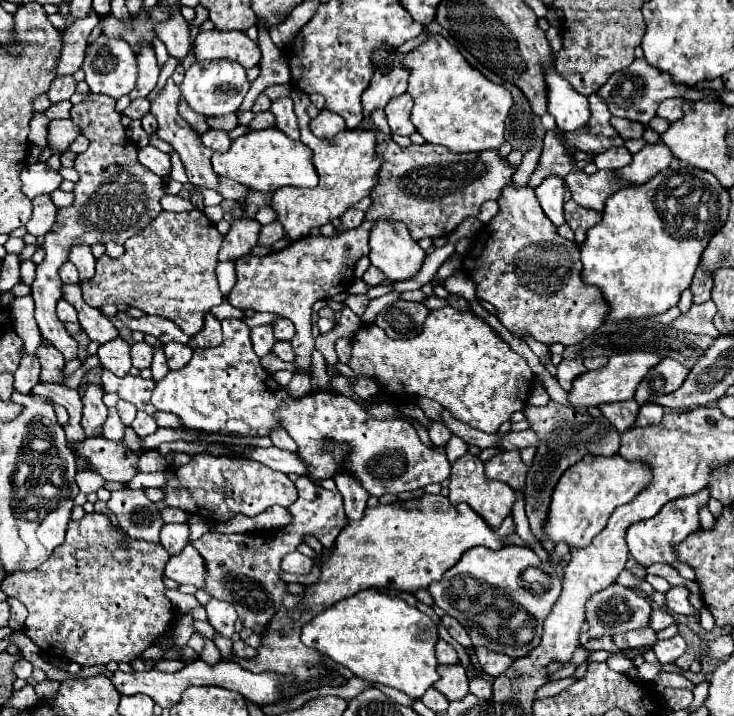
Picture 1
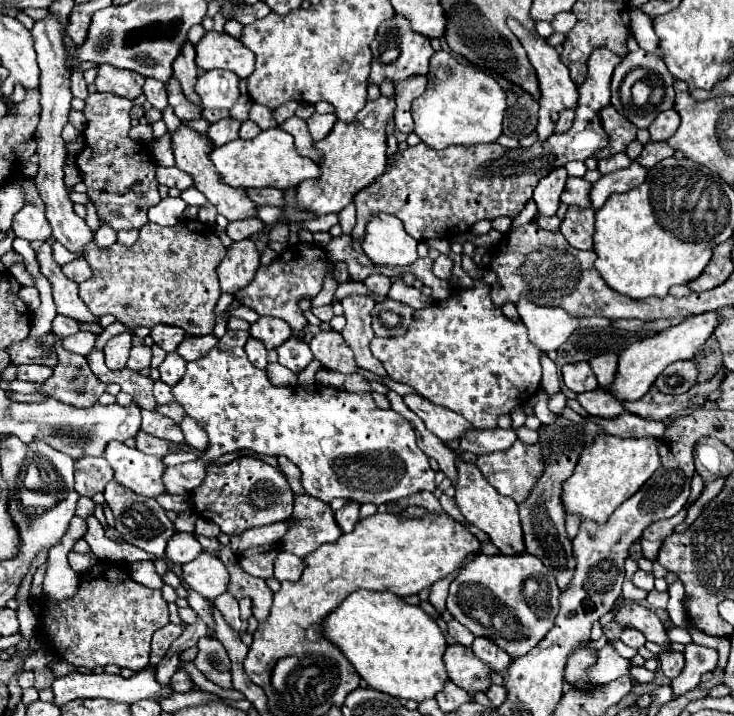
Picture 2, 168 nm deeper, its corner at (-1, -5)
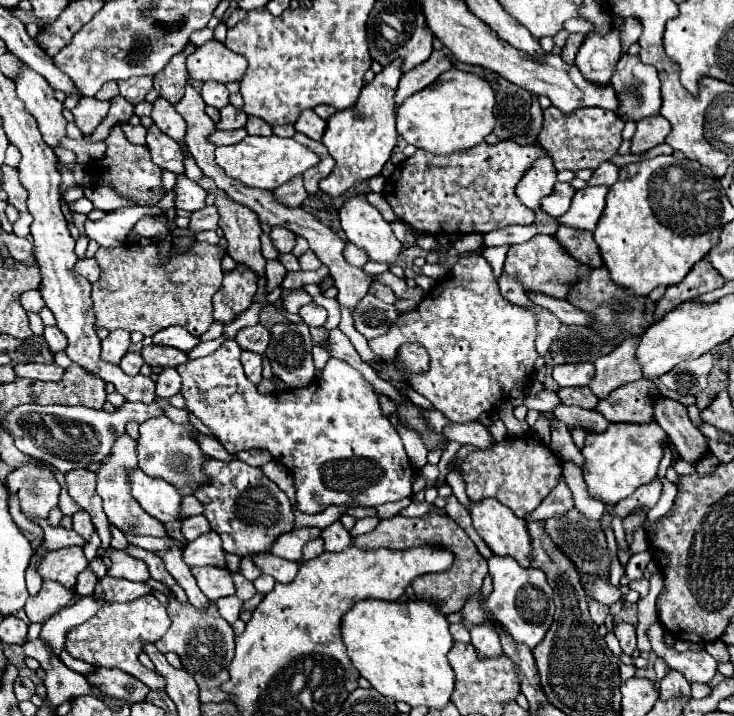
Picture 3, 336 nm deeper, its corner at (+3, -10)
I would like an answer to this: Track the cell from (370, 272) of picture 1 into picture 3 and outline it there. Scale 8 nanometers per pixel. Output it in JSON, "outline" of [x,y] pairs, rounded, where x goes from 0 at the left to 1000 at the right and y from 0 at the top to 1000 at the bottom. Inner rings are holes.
{"outline":[[[505,395],[505,401],[503,401],[503,409],[505,412],[511,412],[514,418],[519,418],[519,420],[525,420],[525,423],[538,423],[541,420],[541,415],[535,412],[535,406],[530,404],[530,401],[525,401],[522,395]]]}

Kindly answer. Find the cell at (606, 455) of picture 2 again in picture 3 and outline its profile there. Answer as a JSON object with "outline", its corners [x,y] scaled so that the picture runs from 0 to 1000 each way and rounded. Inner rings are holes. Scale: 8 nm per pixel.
{"outline":[[[832,591],[822,605],[802,605],[797,624],[794,666],[805,694],[822,703],[843,703],[857,694],[868,680],[887,675],[895,666],[895,655],[903,638],[909,605],[892,591]]]}

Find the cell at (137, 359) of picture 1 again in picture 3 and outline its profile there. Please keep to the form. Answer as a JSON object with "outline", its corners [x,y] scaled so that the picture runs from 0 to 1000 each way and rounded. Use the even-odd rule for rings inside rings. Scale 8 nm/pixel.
{"outline":[[[176,490],[176,493],[165,501],[165,507],[162,507],[162,513],[165,513],[173,524],[187,524],[189,515],[192,515],[192,510],[195,510],[195,499],[192,499],[192,493],[184,493],[184,490]]]}

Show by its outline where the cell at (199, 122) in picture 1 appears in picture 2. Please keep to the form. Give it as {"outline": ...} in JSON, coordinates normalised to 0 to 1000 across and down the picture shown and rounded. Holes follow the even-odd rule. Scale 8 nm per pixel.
{"outline":[[[233,109],[228,115],[228,131],[230,131],[230,145],[238,154],[238,162],[244,168],[271,168],[274,165],[274,151],[263,142],[257,142],[257,137],[249,131],[244,115],[238,109]]]}

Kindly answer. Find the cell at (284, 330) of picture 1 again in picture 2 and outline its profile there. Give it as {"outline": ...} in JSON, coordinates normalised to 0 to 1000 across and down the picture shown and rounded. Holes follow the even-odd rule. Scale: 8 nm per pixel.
{"outline":[[[356,441],[347,453],[342,453],[339,466],[345,472],[353,472],[364,489],[372,489],[380,486],[386,478],[391,478],[391,472],[399,469],[399,461],[383,444]]]}

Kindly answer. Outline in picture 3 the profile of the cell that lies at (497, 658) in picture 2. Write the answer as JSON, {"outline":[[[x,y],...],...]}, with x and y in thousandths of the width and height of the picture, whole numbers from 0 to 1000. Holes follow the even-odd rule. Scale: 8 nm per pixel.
{"outline":[[[669,873],[642,876],[642,901],[647,901],[647,906],[661,918],[674,918],[674,915],[685,912],[680,887],[674,884],[674,878]]]}

